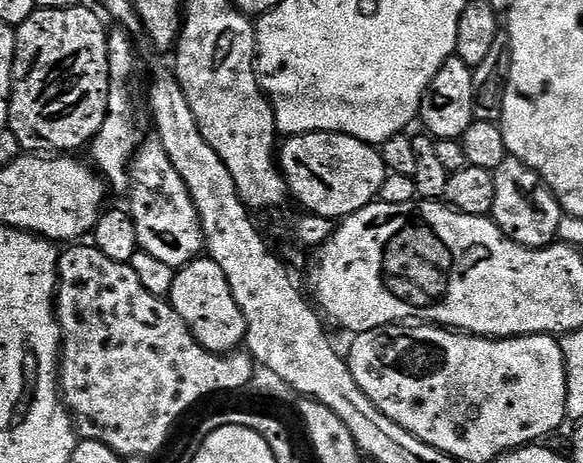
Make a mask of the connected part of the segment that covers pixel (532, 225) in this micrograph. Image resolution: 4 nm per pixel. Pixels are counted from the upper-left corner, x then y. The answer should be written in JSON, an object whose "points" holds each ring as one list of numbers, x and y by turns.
{"points":[[506,157,503,165,493,171,493,180,495,205,491,218,508,239,524,247,548,247,557,239,557,230,563,218,561,206,549,186,528,165]]}

